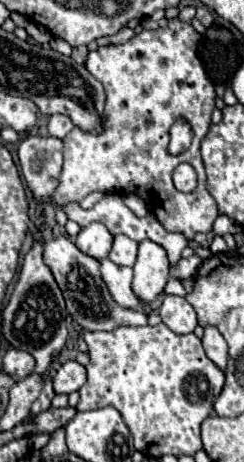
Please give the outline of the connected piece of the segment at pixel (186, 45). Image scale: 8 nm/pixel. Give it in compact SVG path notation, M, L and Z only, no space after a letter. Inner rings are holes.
M170 19L166 29L142 31L124 45L90 51L86 69L106 91L106 129L100 135L90 135L74 127L64 137L64 167L58 177L58 189L54 191L56 205L82 201L88 193L116 187L122 195L136 193L142 197L168 231L184 233L188 239L194 239L196 233L212 231L218 207L206 189L200 141L210 129L216 93L196 55L198 41L200 35L190 23ZM180 117L190 121L194 139L186 153L170 157L168 131ZM180 163L190 163L198 173L198 187L190 193L178 191L172 183L172 171Z

